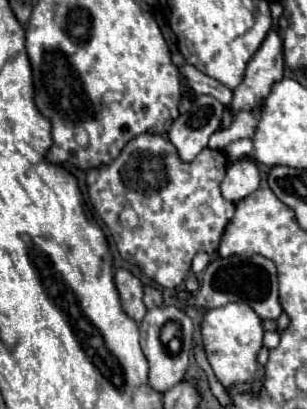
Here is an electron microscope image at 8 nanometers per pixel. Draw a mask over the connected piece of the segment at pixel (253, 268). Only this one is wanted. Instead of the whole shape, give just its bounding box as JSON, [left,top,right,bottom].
[197,255,281,319]

